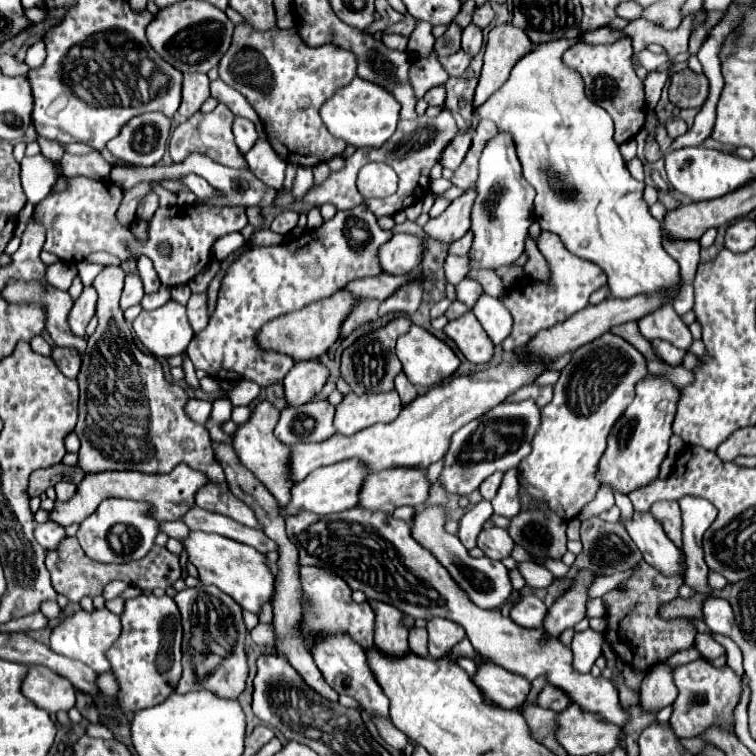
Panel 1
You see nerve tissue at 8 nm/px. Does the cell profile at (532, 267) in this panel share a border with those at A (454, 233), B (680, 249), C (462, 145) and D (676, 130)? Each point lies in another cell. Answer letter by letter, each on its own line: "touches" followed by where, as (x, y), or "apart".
A: apart
B: apart
C: apart
D: apart

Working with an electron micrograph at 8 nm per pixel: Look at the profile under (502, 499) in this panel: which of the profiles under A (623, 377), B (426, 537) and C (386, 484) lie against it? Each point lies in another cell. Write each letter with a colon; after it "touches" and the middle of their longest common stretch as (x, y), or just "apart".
A: touches (517, 490)
B: apart
C: apart

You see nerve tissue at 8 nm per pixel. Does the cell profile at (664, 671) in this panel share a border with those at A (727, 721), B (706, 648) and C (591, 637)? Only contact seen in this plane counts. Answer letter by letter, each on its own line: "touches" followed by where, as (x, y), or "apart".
A: touches (675, 684)
B: apart
C: apart

